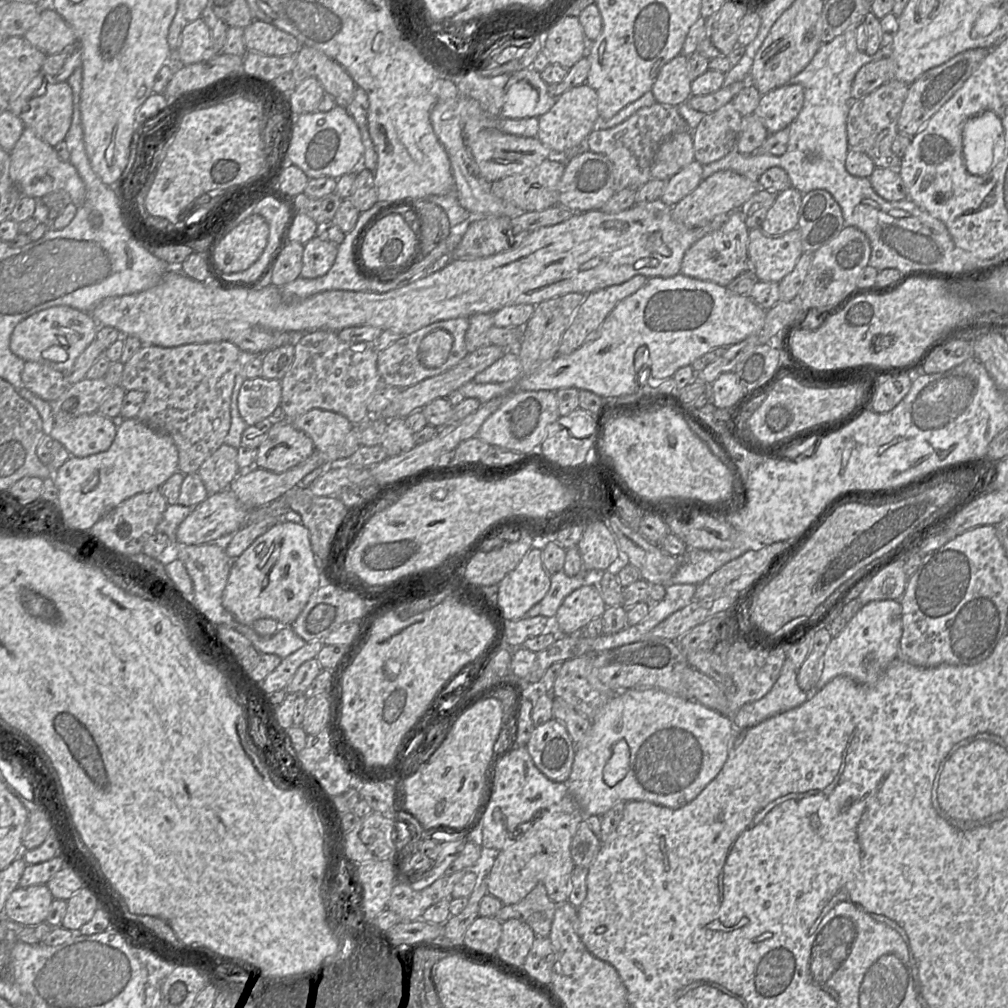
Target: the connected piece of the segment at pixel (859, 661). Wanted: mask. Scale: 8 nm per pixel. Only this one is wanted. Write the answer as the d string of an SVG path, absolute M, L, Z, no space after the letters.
M878 600L862 606L828 644L815 690L821 689L836 676L846 676L861 685L875 684L888 665L899 657L903 632L901 615L900 600Z

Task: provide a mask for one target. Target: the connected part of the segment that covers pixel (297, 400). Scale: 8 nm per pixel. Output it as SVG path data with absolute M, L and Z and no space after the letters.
M316 330L304 334L295 345L293 364L280 380L282 393L279 406L286 419L294 420L312 409L321 409L341 414L353 425L364 423L369 417L368 400L381 385L377 370L378 353L372 348L372 343L348 344L342 342L335 331Z

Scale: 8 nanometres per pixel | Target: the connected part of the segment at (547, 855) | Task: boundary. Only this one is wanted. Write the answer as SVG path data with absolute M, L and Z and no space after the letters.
M571 795L542 811L533 819L533 825L528 831L499 851L488 875L488 893L498 898L503 905L512 905L520 902L537 885L542 884L554 903L568 901L572 890L572 872L575 868L571 843L584 819L584 813Z

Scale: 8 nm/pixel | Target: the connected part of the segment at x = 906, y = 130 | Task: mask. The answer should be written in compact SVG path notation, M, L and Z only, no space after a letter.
M973 48L958 53L945 63L924 72L909 85L902 110L898 118L898 133L910 137L916 135L928 120L958 91L979 67L991 48Z

